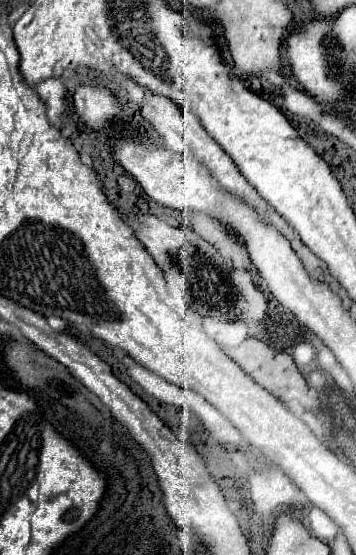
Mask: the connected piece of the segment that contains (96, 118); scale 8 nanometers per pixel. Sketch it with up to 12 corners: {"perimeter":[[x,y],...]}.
{"perimeter":[[82,84],[74,94],[78,116],[104,130],[120,114],[108,88]]}

